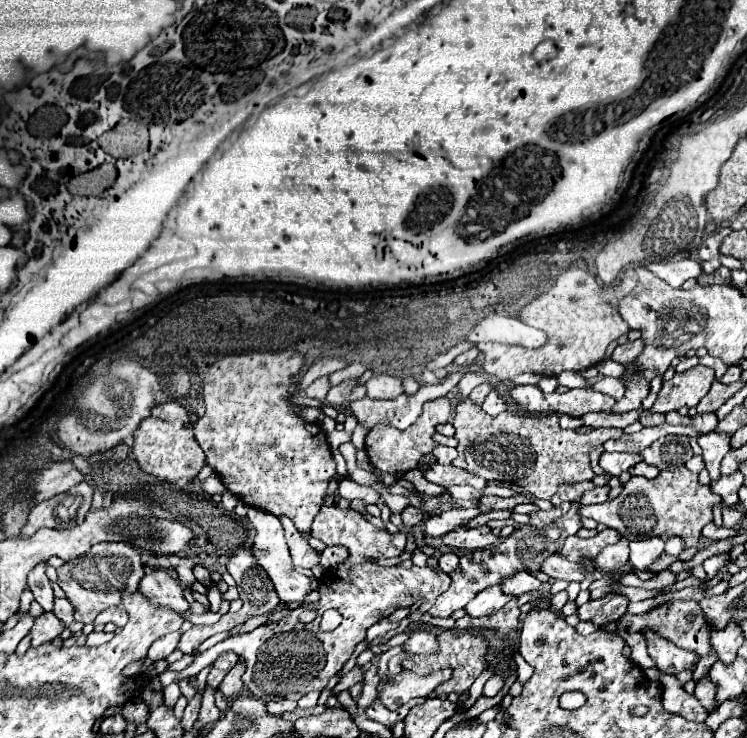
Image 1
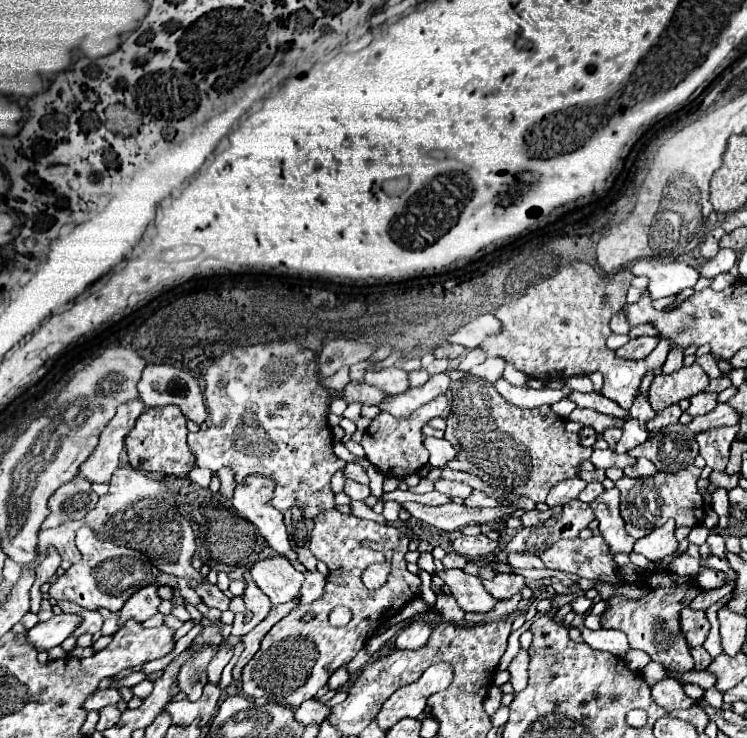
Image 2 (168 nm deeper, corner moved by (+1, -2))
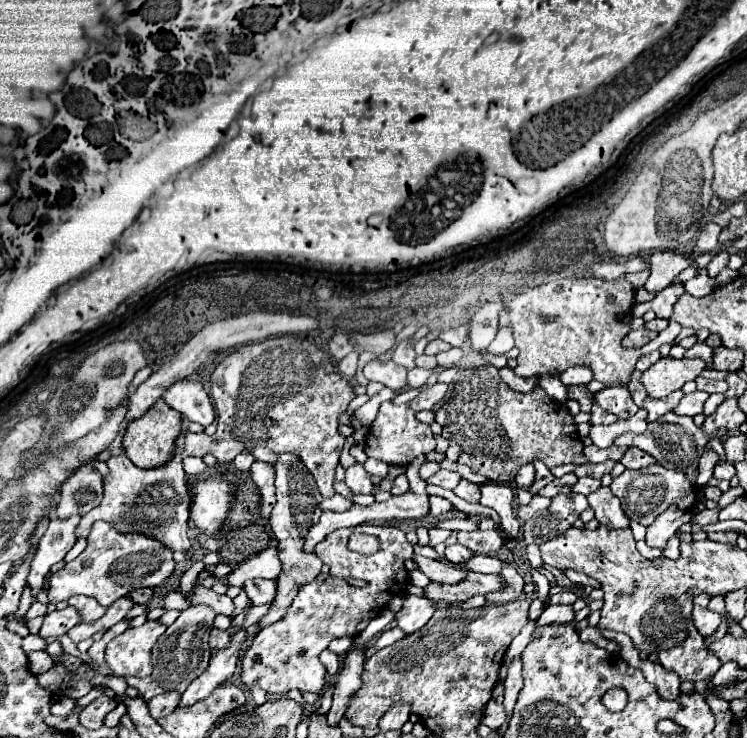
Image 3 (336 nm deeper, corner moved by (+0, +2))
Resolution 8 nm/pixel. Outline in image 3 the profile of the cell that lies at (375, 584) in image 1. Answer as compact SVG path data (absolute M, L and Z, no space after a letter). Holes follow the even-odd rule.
M356 525L356 527L350 527L350 529L338 529L338 531L330 533L326 537L326 541L316 545L316 555L326 565L330 565L330 577L326 577L324 581L316 579L312 583L302 585L298 589L298 595L294 597L288 613L278 623L262 627L258 631L252 645L248 647L248 651L242 657L242 683L248 685L248 687L256 685L256 687L260 687L260 689L264 689L266 693L272 693L272 695L286 695L290 689L320 693L326 685L326 669L318 659L320 651L326 649L332 639L352 637L354 633L362 631L376 617L376 613L386 607L386 603L396 593L406 589L408 571L406 571L404 563L406 563L406 559L412 557L412 553L414 551L412 551L412 545L406 541L406 535L400 529L388 527L388 525ZM352 533L370 533L370 535L374 535L380 543L380 549L372 555L360 555L360 553L350 551L348 549L348 539L350 539ZM348 577L364 579L368 585L366 587L352 587L352 585L346 583Z

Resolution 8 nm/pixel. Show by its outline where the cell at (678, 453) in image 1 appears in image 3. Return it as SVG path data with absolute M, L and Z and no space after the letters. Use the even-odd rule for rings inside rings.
M666 413L658 421L648 423L648 429L644 433L622 433L620 437L616 437L614 443L626 445L626 447L638 447L638 449L650 453L662 467L668 467L672 471L680 471L690 481L696 481L698 461L704 453L708 437L704 437L704 433L700 433L700 427L694 425L692 417L680 417L674 413Z

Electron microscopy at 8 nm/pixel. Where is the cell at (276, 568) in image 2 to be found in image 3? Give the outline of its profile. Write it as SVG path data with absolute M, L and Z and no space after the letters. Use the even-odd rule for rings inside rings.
M264 579L246 581L244 591L252 605L264 605L264 603L270 603L276 595L276 581L264 581Z

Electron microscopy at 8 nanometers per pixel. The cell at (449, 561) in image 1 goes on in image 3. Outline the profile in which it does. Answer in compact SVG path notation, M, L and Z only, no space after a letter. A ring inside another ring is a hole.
M458 543L446 547L446 559L448 559L450 563L454 563L454 565L468 561L472 555L474 555L474 553L472 553L470 549L466 549L464 545L458 545Z

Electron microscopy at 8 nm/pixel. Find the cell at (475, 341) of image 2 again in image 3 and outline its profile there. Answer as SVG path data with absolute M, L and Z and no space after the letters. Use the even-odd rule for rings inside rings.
M462 325L462 327L456 327L456 329L442 331L438 337L440 337L442 341L450 343L452 347L462 347L462 343L468 339L468 325Z

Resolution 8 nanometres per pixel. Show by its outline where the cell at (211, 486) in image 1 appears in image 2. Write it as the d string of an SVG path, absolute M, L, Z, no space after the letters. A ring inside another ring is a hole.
M195 467L195 469L189 473L189 479L191 479L193 483L201 485L203 489L207 489L207 487L209 487L209 483L211 483L212 477L213 473L211 473L209 469L201 469L201 467Z

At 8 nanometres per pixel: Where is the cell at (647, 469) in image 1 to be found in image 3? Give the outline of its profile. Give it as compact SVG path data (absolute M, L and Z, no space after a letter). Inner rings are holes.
M630 447L630 449L626 451L626 455L622 457L620 463L622 463L626 469L644 469L644 467L656 463L656 459L654 459L652 455L648 455L648 453L644 453L642 449Z

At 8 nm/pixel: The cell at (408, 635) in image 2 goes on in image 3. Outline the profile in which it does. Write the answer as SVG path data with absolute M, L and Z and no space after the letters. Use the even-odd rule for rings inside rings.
M406 595L402 609L396 613L396 625L406 635L410 635L410 633L422 629L428 623L428 619L432 617L432 613L434 613L434 605L428 599L418 597L418 595Z

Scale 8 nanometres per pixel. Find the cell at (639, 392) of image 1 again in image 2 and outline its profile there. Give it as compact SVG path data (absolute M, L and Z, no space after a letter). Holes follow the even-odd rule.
M587 263L565 265L553 277L529 287L523 297L501 305L495 317L503 323L503 331L487 337L479 349L487 357L501 357L517 371L541 381L601 371L605 375L603 395L629 411L645 373L659 369L671 349L669 341L661 339L645 359L629 361L617 357L617 353L605 345L611 335L609 321L623 307L631 279L633 273L629 269L615 275L601 275Z

